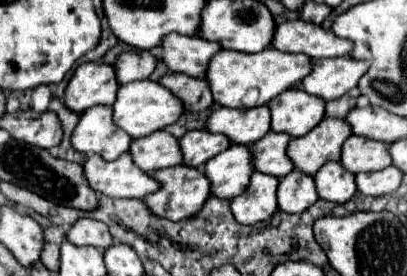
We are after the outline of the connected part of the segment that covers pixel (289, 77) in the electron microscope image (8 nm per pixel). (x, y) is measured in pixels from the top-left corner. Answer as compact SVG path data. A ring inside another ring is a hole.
M268 47L260 53L240 53L222 49L210 59L206 79L210 83L214 101L218 101L224 107L242 107L242 97L252 87L260 91L258 105L266 105L276 95L296 87L298 79L310 73L310 63L312 59L306 59L306 55L286 55L282 51L274 51L274 47Z

